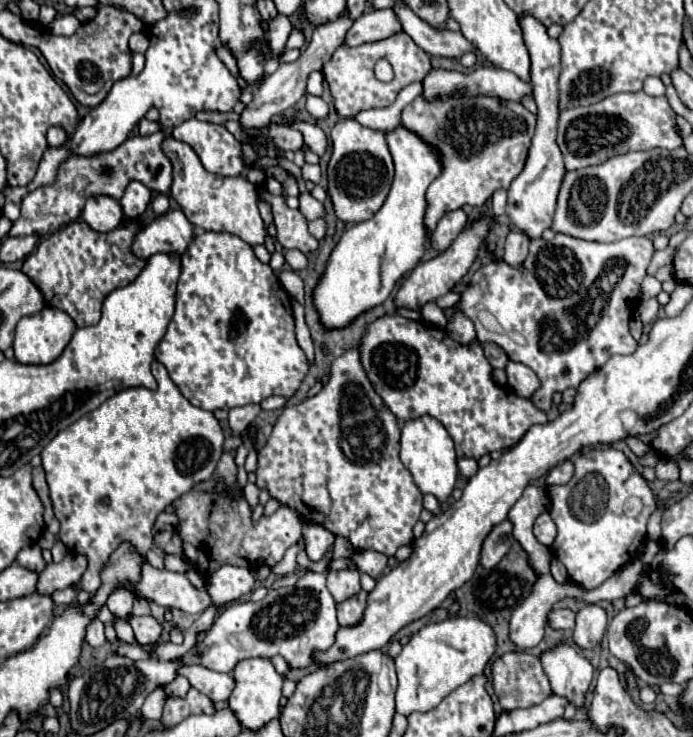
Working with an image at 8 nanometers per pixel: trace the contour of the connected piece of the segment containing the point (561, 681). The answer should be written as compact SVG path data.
M560 645L540 659L544 673L552 683L552 691L564 697L576 709L584 709L586 691L592 683L594 669L582 651L574 645Z

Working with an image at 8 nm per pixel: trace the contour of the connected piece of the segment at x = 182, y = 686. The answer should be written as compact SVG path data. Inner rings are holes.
M176 677L172 683L166 685L166 693L168 695L178 695L178 697L188 693L188 689L190 689L190 683L188 683L186 677Z

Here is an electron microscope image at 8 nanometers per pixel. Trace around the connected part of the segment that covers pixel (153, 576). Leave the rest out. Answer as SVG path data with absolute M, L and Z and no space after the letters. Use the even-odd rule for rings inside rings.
M142 557L142 565L144 569L141 569L140 585L135 584L136 587L132 587L132 591L136 595L142 595L142 597L148 597L148 599L154 599L158 605L162 607L172 607L172 609L182 609L186 613L202 613L210 603L210 595L206 591L198 591L190 585L190 581L186 579L186 575L180 575L180 573L172 573L172 571L158 571L154 567L150 567L148 563L144 563L145 559Z

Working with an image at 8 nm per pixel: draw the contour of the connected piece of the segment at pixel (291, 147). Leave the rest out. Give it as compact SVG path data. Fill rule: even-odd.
M270 123L266 127L266 135L270 139L270 143L274 145L274 149L278 153L286 153L286 151L298 151L304 147L304 141L302 141L302 133L300 131L294 131L290 127L284 127L284 125L278 125L278 123Z

